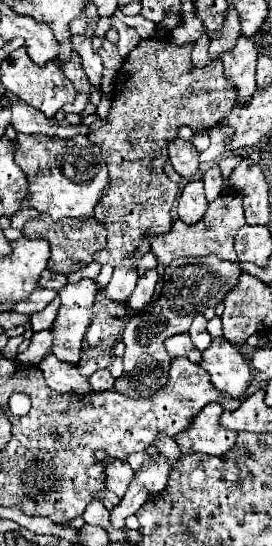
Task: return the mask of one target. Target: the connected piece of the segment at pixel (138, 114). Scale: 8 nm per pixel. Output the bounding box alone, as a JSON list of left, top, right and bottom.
[89,39,237,267]

